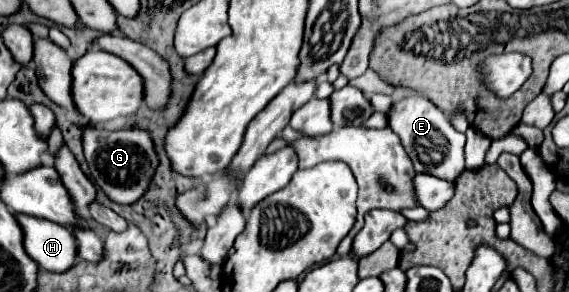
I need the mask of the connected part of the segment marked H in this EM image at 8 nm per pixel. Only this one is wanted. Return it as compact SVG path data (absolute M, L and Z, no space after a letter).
M16 215L22 229L22 243L26 253L46 271L66 271L76 263L76 243L66 227L56 227L48 219L32 219L30 215Z

